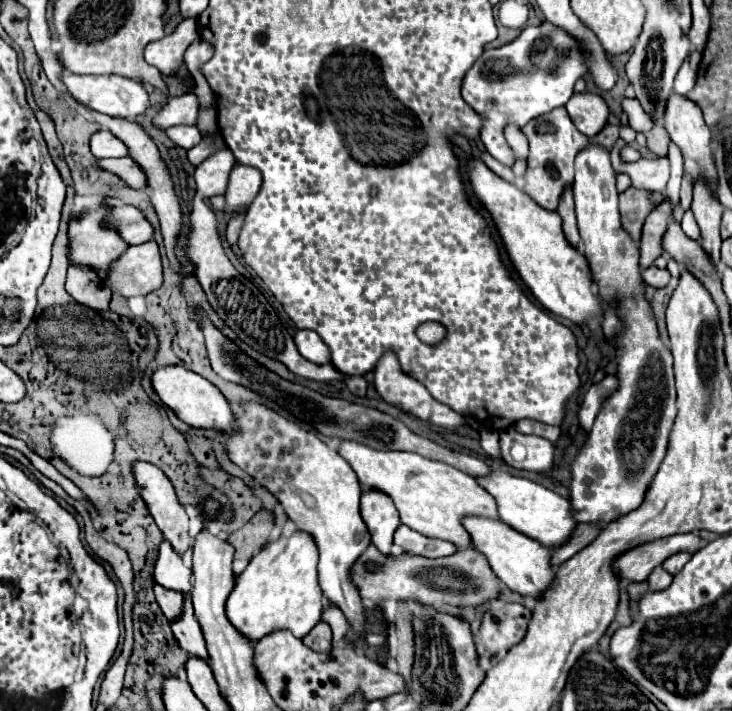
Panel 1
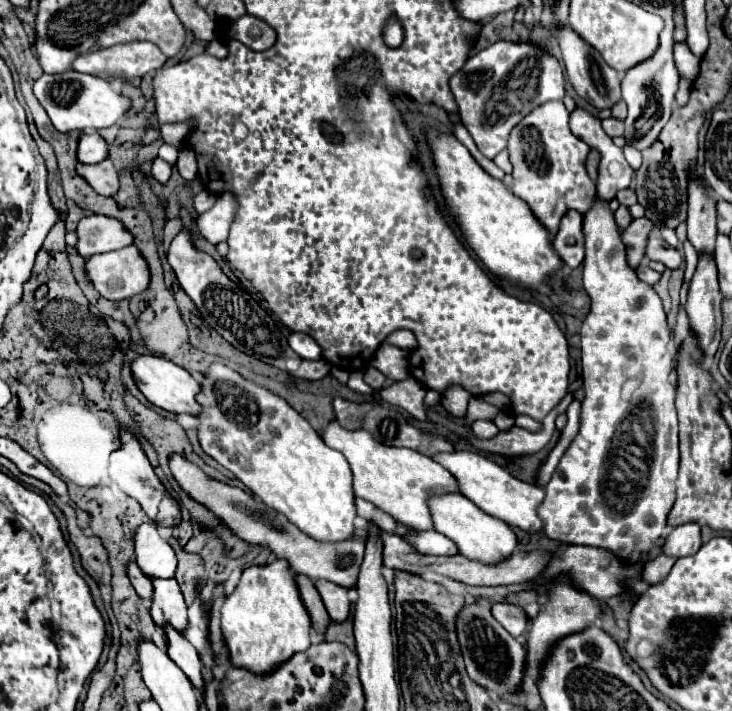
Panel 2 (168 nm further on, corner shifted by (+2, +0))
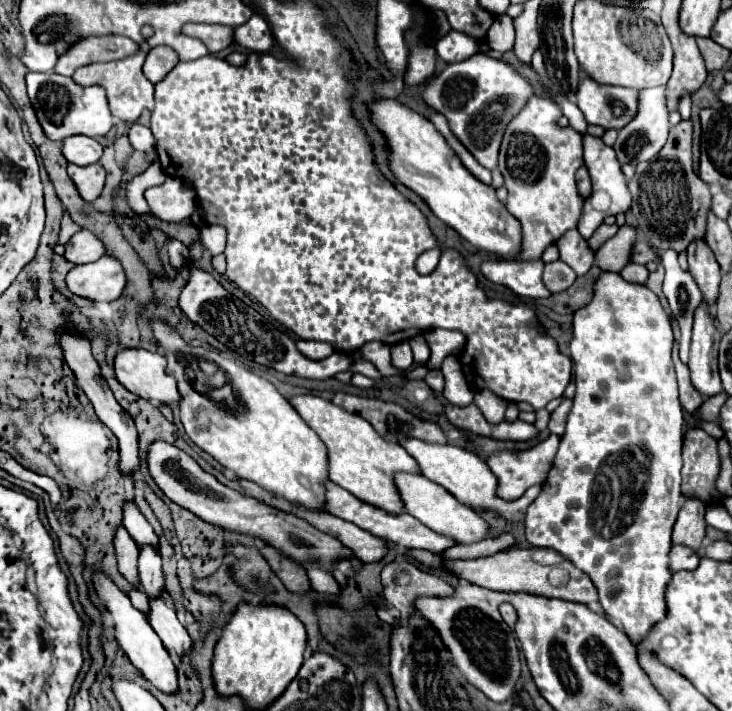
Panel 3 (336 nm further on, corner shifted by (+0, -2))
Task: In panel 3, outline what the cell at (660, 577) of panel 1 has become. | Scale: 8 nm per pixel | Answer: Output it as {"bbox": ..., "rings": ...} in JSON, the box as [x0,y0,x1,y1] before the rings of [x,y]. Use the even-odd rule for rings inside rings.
{"bbox":[668,545,700,571],"rings":[[[674,545],[668,553],[670,557],[670,571],[680,571],[680,569],[692,569],[696,567],[700,555],[688,547],[682,547],[682,545]]]}

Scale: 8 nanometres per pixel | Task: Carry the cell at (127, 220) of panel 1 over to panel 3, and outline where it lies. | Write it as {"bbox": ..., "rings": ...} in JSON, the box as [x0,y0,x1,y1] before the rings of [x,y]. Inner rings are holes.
{"bbox":[64,229,106,265],"rings":[[[80,229],[78,233],[74,233],[66,243],[66,253],[64,253],[64,257],[74,265],[94,263],[104,255],[106,255],[104,243],[90,229]]]}

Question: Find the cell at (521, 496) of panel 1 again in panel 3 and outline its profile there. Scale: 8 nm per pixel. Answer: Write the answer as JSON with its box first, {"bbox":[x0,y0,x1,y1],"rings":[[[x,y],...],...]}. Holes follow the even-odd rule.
{"bbox":[402,439,540,523],"rings":[[[408,439],[402,443],[402,447],[420,463],[420,469],[422,469],[422,475],[428,477],[430,481],[434,483],[440,483],[442,487],[446,487],[460,503],[464,505],[470,505],[474,509],[486,509],[486,511],[494,511],[498,513],[500,517],[504,517],[506,521],[512,521],[512,523],[518,523],[518,521],[524,521],[526,517],[526,509],[528,505],[538,497],[540,493],[540,485],[534,485],[530,487],[520,499],[516,501],[506,501],[502,497],[496,495],[496,489],[498,489],[498,479],[496,475],[490,471],[488,463],[482,461],[476,453],[472,451],[466,451],[466,449],[460,449],[460,447],[454,447],[454,445],[428,445],[420,439]]]}

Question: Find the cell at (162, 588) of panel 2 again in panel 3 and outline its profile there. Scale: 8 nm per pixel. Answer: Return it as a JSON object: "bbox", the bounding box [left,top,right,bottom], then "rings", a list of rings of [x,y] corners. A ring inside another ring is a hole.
{"bbox":[138,547,164,599],"rings":[[[152,547],[140,549],[138,559],[138,573],[142,587],[150,599],[156,599],[164,591],[164,573],[162,573],[162,559]]]}

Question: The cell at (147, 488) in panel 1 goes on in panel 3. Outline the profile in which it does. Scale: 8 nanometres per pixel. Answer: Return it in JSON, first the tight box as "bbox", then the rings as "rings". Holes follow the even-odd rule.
{"bbox":[60,333,140,475],"rings":[[[62,333],[60,335],[60,343],[62,343],[62,349],[64,349],[64,359],[66,363],[70,365],[70,369],[74,371],[76,379],[78,379],[78,385],[84,389],[84,393],[88,395],[90,403],[94,405],[96,409],[96,415],[98,419],[118,437],[120,441],[120,459],[118,459],[118,469],[124,473],[124,475],[130,475],[134,473],[136,469],[140,469],[140,445],[138,445],[138,429],[136,425],[132,423],[132,417],[118,405],[118,401],[114,399],[108,383],[102,379],[100,375],[100,367],[96,363],[96,359],[92,357],[92,351],[90,351],[90,341],[84,337],[84,335],[76,335],[76,333]]]}

